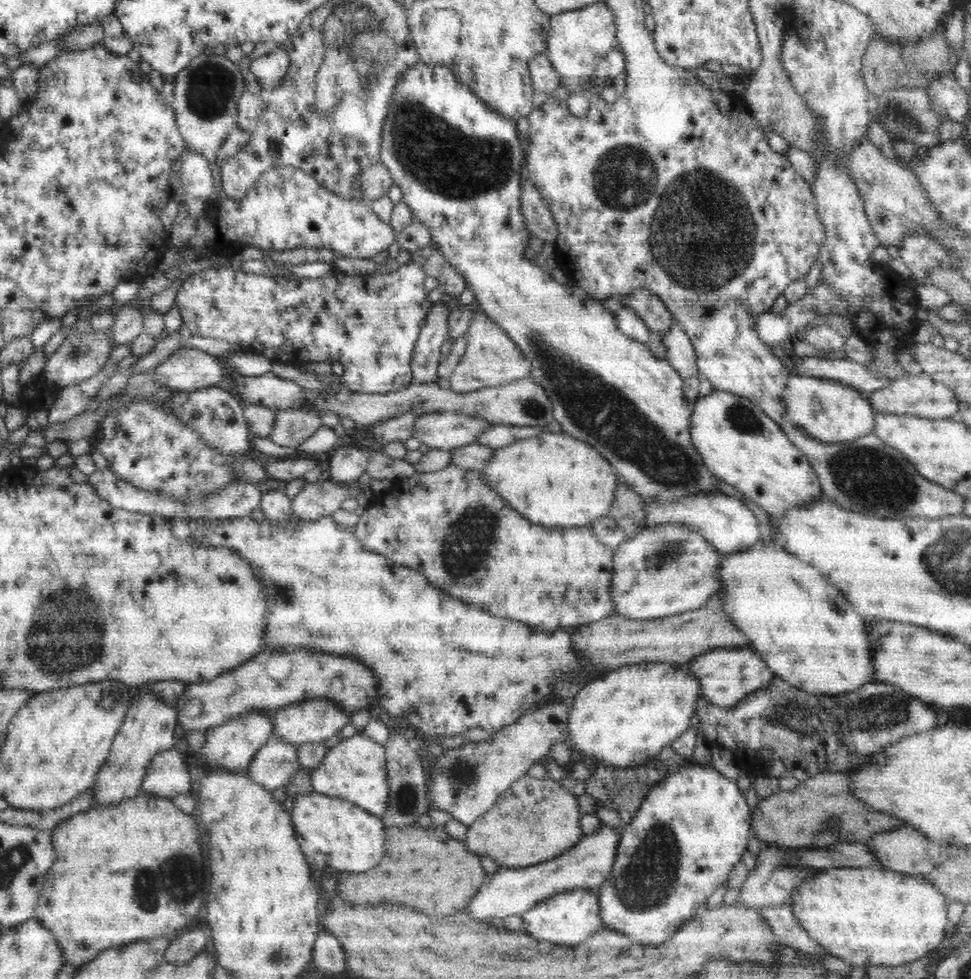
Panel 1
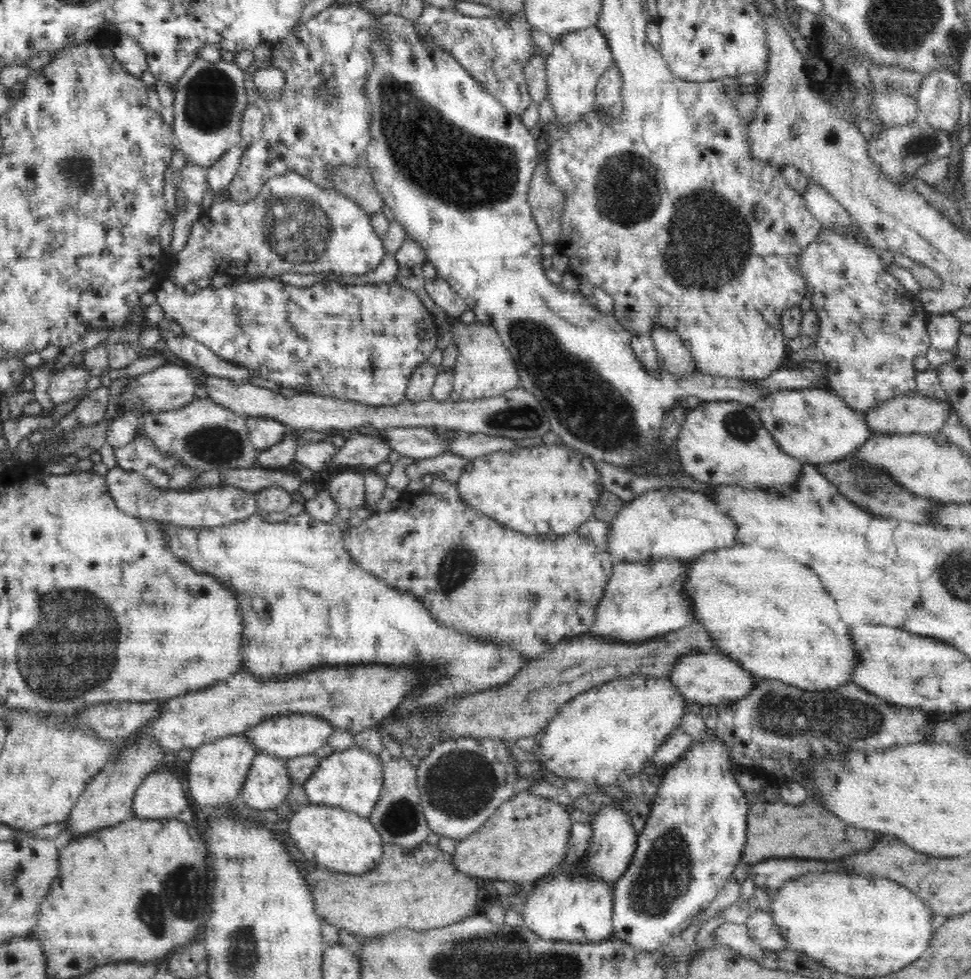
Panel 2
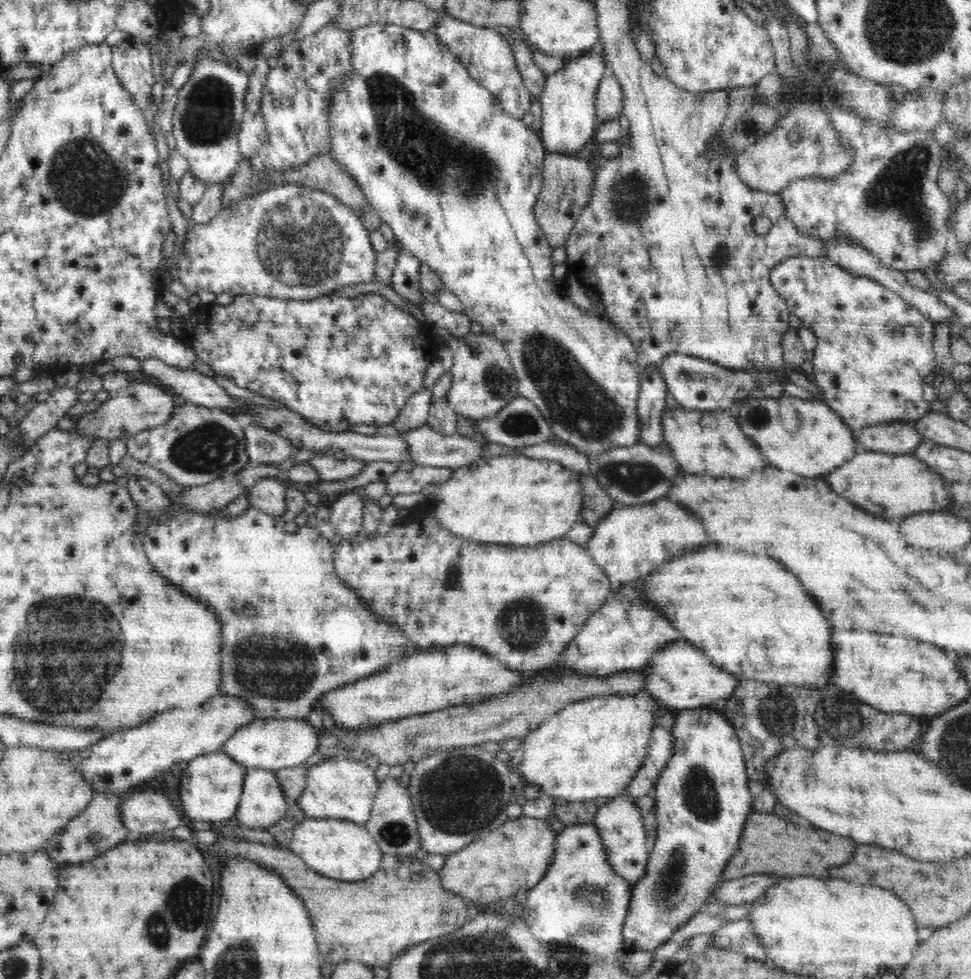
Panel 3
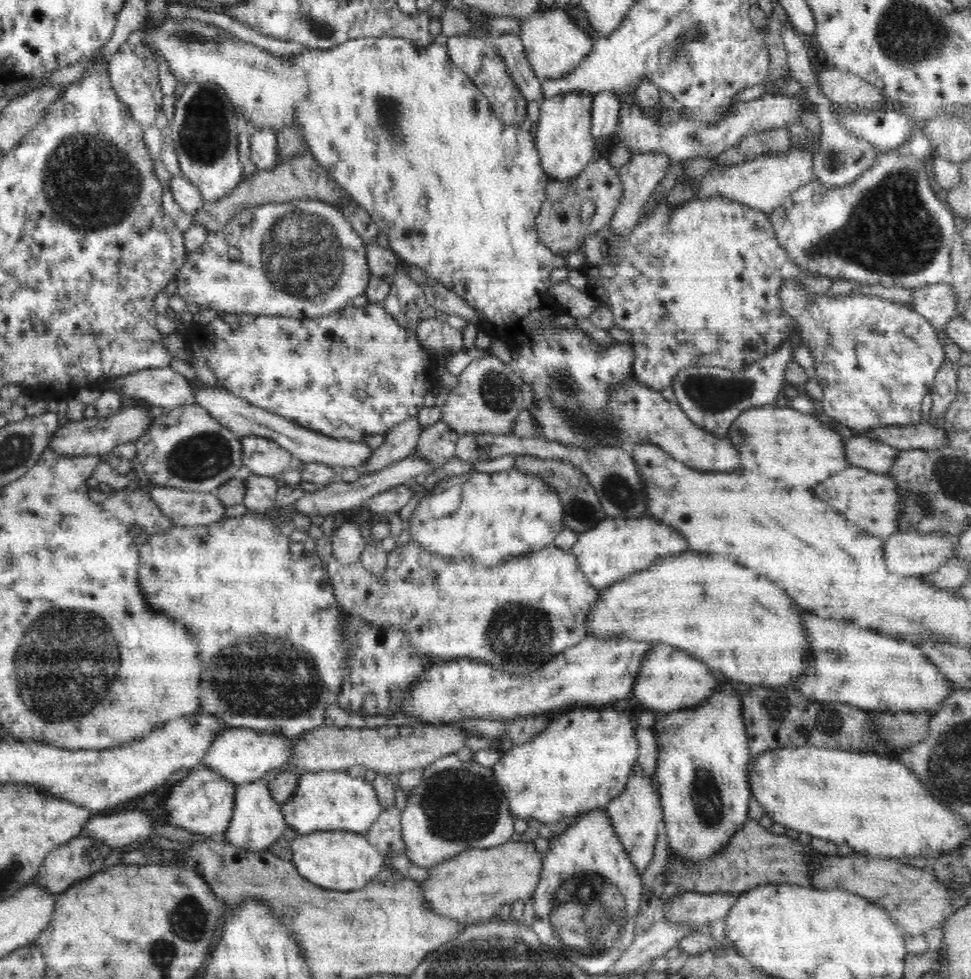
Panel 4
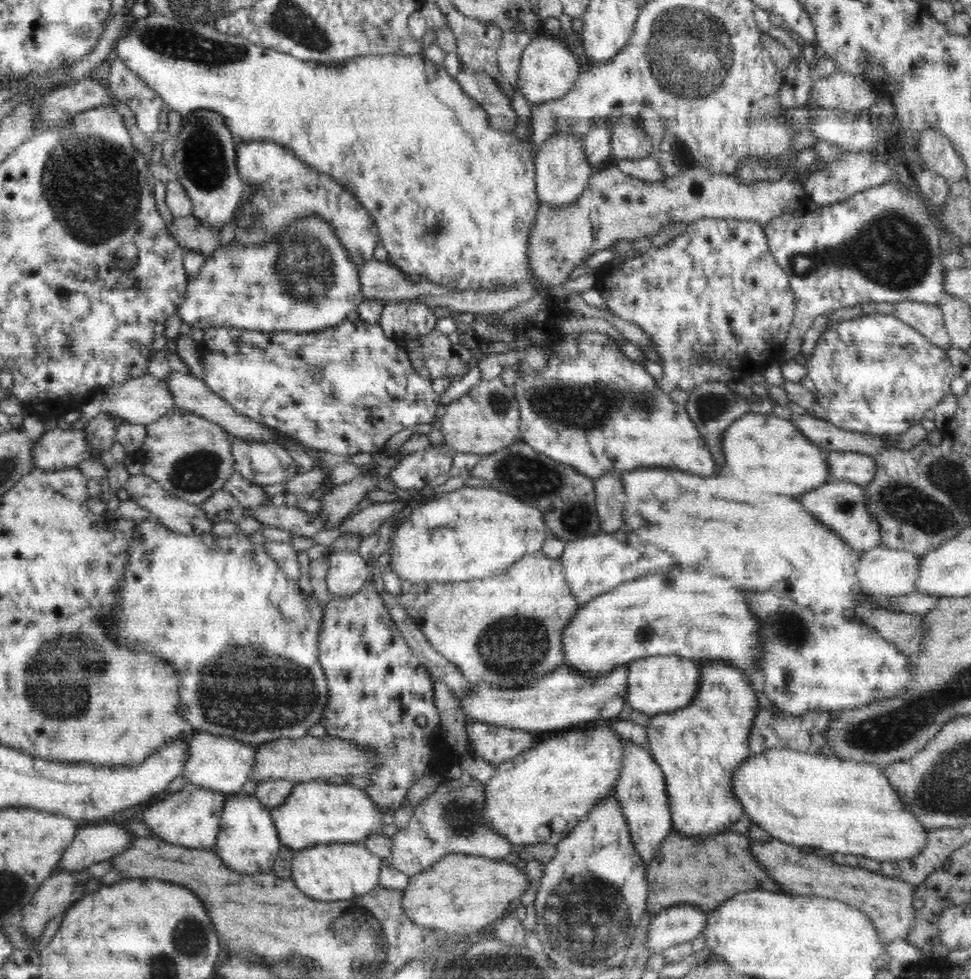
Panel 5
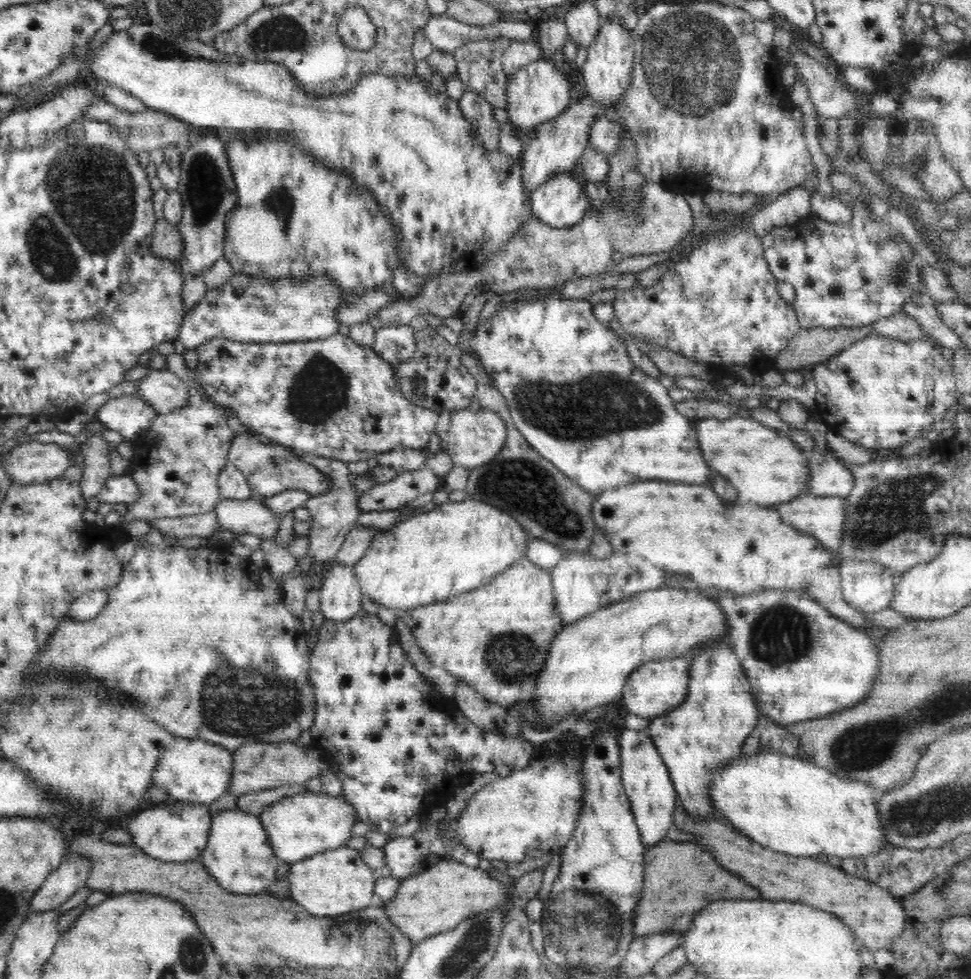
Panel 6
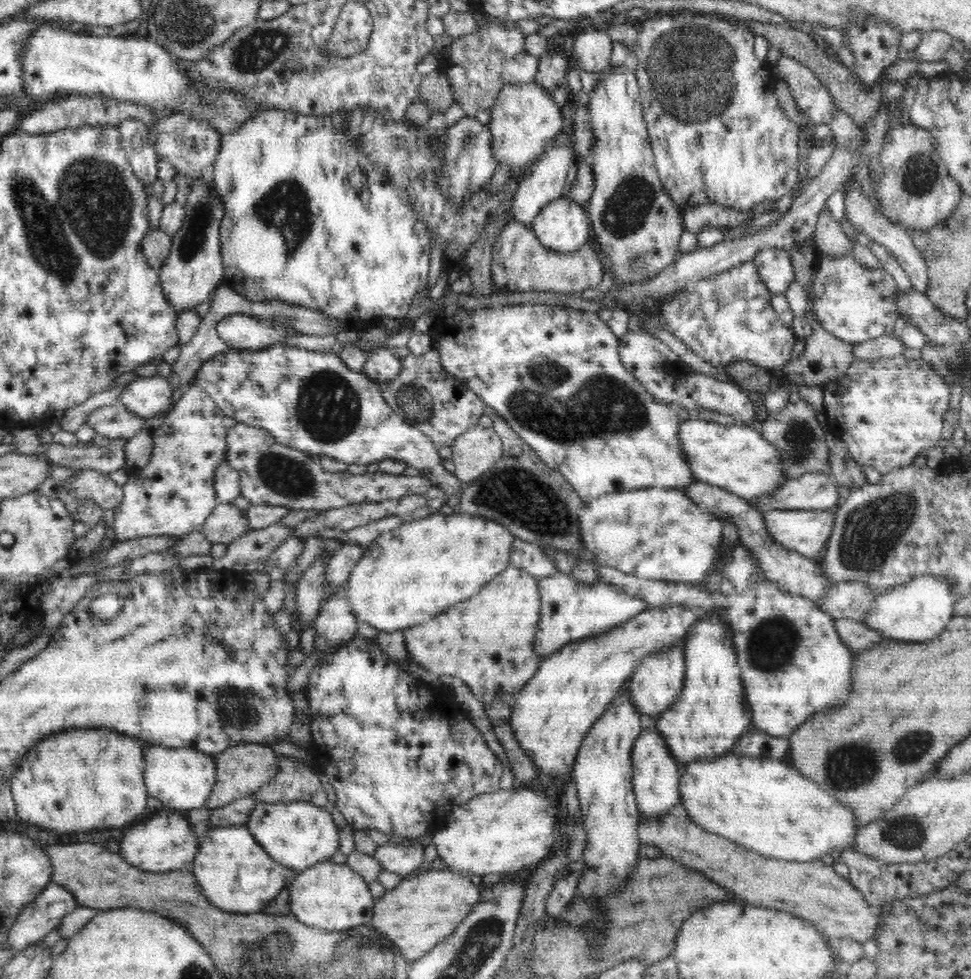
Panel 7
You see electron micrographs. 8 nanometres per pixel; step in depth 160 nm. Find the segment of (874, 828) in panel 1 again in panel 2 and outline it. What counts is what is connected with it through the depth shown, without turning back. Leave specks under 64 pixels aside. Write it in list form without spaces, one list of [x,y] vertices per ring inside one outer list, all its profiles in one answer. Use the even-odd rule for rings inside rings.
[[[812,796],[797,805],[784,801],[768,803],[758,798],[749,805],[746,846],[741,862],[753,865],[771,858],[833,861],[868,850],[879,835],[870,829],[846,824]]]

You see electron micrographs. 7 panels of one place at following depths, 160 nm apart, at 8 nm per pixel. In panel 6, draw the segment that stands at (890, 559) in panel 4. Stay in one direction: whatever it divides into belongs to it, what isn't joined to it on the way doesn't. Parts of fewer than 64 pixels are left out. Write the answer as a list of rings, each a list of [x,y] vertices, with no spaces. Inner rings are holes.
[[[878,561],[839,562],[841,590],[853,608],[872,615],[889,607],[894,598],[898,575]]]

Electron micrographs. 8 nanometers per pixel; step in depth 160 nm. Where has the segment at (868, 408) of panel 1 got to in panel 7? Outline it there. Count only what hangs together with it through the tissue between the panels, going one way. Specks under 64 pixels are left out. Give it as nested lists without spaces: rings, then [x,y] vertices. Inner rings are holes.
[[[691,417],[681,422],[678,432],[690,471],[698,481],[720,486],[745,499],[770,497],[786,482],[778,447],[766,440],[762,432],[742,422],[724,426]]]

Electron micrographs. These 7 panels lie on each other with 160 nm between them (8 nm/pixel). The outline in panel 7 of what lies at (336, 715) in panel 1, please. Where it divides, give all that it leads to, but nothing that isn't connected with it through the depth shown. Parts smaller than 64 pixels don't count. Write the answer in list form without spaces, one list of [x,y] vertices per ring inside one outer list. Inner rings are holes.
[[[149,745],[145,750],[146,766],[144,766],[144,782],[149,796],[161,801],[161,806],[168,809],[177,809],[186,814],[193,808],[202,808],[216,784],[216,764],[212,755],[192,748],[168,748],[158,745]]]

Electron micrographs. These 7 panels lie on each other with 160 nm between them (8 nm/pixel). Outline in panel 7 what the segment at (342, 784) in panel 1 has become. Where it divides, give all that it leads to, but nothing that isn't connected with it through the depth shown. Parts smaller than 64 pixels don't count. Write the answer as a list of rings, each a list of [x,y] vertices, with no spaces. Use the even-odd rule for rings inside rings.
[[[311,801],[289,803],[258,802],[252,810],[246,827],[256,841],[276,862],[291,870],[301,871],[330,859],[339,850],[339,829],[332,814]]]

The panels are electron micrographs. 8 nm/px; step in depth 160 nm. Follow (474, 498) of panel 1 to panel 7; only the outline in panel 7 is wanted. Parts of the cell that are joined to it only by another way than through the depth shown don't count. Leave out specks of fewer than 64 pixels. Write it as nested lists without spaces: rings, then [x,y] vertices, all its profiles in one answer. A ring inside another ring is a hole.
[[[510,565],[482,586],[472,598],[453,604],[444,614],[438,614],[428,622],[404,629],[403,635],[410,656],[430,673],[431,678],[444,674],[455,676],[467,684],[480,702],[487,705],[501,703],[512,708],[518,694],[536,674],[541,663],[534,647],[540,618],[538,579],[524,569]]]

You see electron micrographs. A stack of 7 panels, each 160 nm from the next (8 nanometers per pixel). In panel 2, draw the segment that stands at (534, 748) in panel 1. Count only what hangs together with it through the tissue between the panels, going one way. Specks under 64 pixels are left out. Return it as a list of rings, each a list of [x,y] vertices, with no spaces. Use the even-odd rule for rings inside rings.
[[[470,737],[447,740],[416,763],[420,804],[430,831],[460,842],[474,834],[501,804],[514,795],[516,777],[510,741]]]

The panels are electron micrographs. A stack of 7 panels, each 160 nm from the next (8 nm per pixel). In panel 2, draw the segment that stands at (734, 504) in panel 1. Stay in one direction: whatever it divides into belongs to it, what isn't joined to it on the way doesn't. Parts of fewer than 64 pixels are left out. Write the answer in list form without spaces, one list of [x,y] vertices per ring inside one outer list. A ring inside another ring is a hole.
[[[662,488],[652,490],[634,497],[624,508],[620,510],[619,516],[610,523],[609,534],[610,555],[618,561],[639,561],[652,557],[666,558],[676,557],[676,559],[696,558],[704,552],[712,552],[718,548],[730,548],[738,544],[736,534],[736,524],[732,518],[728,518],[724,512],[720,512],[720,506],[712,502],[710,498],[704,500],[704,494],[691,492],[689,490]]]

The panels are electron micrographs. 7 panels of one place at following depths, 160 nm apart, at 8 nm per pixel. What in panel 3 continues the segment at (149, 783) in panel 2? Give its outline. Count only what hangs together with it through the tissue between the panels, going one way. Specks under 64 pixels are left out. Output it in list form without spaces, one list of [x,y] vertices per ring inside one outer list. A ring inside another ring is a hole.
[[[156,790],[126,795],[120,804],[120,815],[135,835],[171,833],[182,824],[183,818],[166,793]]]

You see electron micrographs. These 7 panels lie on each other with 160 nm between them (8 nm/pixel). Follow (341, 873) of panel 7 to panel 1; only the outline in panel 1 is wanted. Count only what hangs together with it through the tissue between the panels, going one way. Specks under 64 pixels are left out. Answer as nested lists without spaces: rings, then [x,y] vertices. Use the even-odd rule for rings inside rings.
[[[312,791],[294,798],[291,819],[306,860],[324,874],[364,872],[376,866],[383,857],[385,826],[381,817],[370,814],[353,802]]]

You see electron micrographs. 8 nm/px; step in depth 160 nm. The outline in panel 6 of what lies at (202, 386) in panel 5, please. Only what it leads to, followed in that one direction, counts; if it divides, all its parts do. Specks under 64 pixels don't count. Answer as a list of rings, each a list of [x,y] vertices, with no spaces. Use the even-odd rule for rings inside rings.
[[[167,368],[153,369],[141,379],[138,395],[148,401],[156,414],[168,414],[186,406],[189,386]]]

